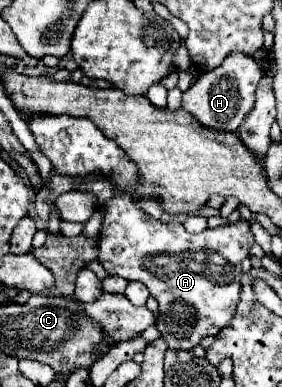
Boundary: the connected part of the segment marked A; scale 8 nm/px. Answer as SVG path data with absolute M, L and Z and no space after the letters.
M27 116L25 118L31 134L35 136L37 146L41 152L51 160L53 170L57 174L69 176L69 178L83 178L83 176L107 176L115 192L113 196L103 204L105 216L103 216L103 228L99 238L99 262L111 276L121 276L125 280L139 280L143 282L151 296L159 302L157 312L157 330L163 334L171 350L191 350L199 344L203 336L217 336L229 320L233 320L233 312L237 310L237 300L241 294L241 260L249 256L251 246L255 244L255 236L251 232L251 222L245 218L239 218L233 224L223 224L217 230L203 230L199 234L189 234L181 222L161 222L147 212L139 208L141 198L135 196L137 184L139 184L139 172L137 164L133 164L121 146L117 146L115 140L105 138L105 134L89 120L89 118L75 118L75 116Z

